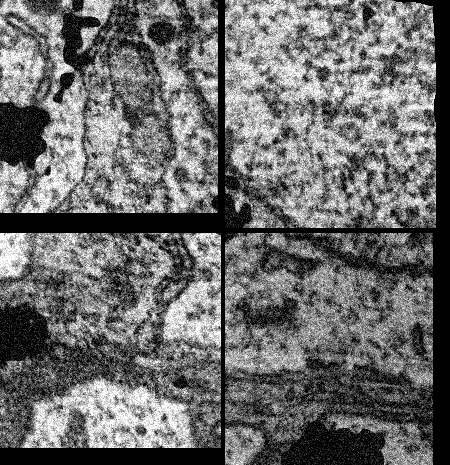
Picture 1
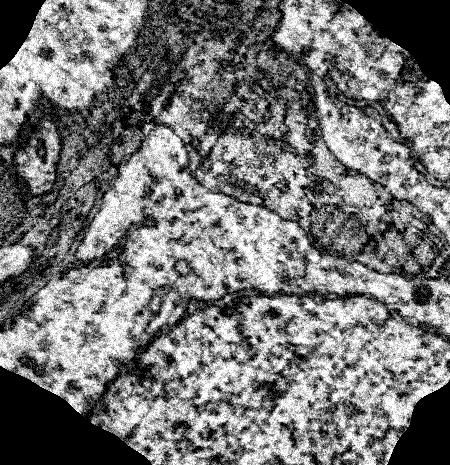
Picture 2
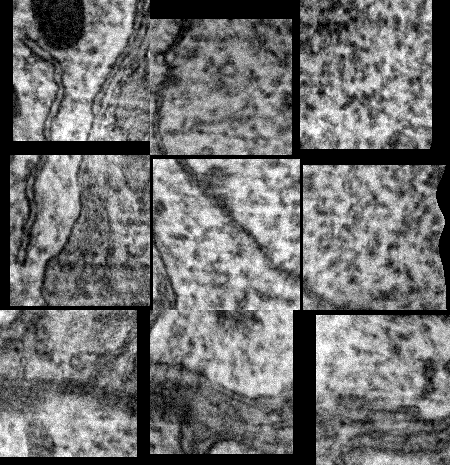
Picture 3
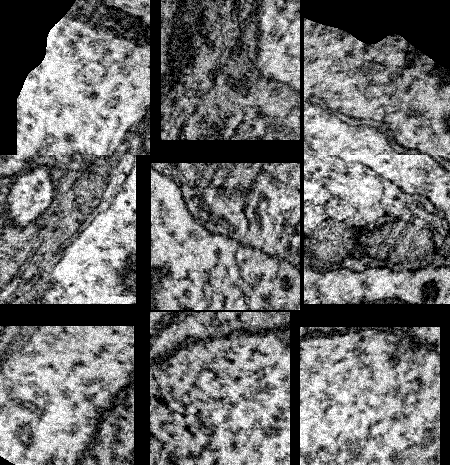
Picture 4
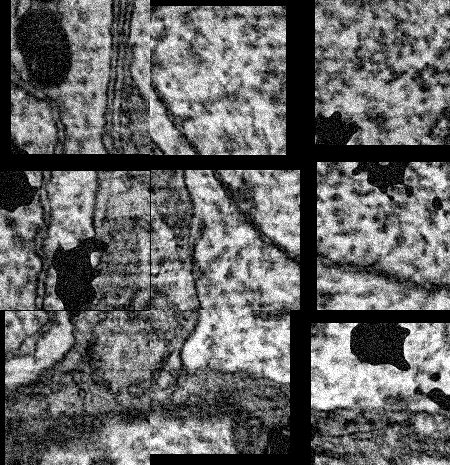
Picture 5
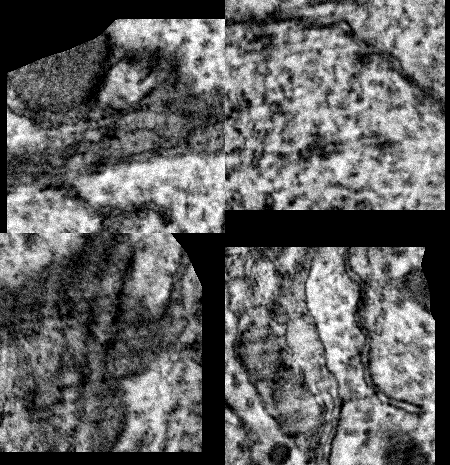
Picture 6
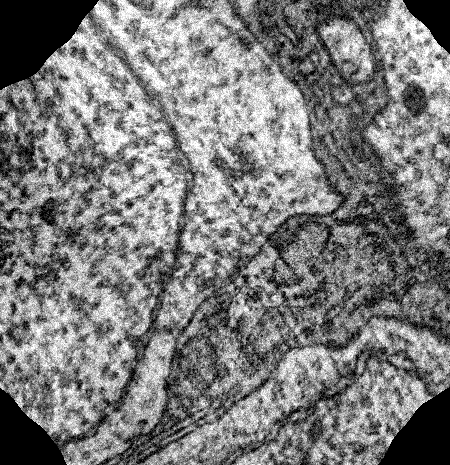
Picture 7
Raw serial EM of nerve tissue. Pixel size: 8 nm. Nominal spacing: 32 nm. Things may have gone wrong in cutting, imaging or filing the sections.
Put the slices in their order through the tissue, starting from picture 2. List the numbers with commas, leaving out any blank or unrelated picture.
2, 6, 1, 4, 3, 5, 7

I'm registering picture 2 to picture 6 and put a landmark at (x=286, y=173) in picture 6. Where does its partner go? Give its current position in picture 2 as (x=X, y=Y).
(x=269, y=429)

